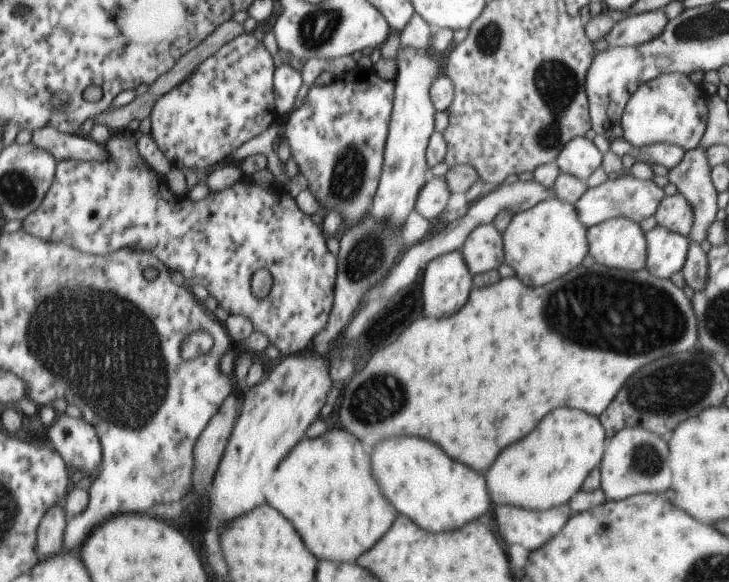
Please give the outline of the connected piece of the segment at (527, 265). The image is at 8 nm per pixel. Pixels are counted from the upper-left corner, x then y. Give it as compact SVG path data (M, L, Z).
M553 196L523 212L514 213L507 228L501 232L501 244L503 249L503 264L513 269L514 275L522 282L529 282L529 286L543 286L555 279L568 274L573 268L577 268L583 258L587 256L587 232L584 223L580 220L576 207L568 201L559 200Z

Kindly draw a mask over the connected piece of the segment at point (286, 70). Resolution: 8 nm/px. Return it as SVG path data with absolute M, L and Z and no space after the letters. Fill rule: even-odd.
M288 63L277 66L274 85L279 116L293 111L303 84L302 71L295 70Z

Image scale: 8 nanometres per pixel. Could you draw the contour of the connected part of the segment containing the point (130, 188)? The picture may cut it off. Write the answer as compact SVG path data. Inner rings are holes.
M114 133L112 137L104 144L109 152L109 160L93 161L93 160L64 160L57 164L56 175L53 180L52 187L49 188L48 194L43 200L43 204L35 212L32 212L27 219L23 221L23 228L29 234L35 234L43 240L49 242L55 242L59 244L65 236L69 240L71 237L71 246L73 248L81 249L81 252L93 252L93 254L113 254L119 248L131 248L131 246L137 246L135 250L141 250L141 252L151 252L153 256L157 256L171 272L181 272L186 280L186 286L197 286L200 284L204 286L206 290L214 296L217 304L221 306L225 311L230 314L243 314L247 318L251 318L255 331L265 332L273 344L281 352L281 357L287 357L289 355L299 355L299 352L303 352L316 336L325 330L327 326L327 316L329 316L329 310L331 310L331 302L333 302L333 284L335 284L335 276L337 276L337 262L335 262L335 256L325 248L325 231L321 225L316 225L311 216L305 214L296 198L290 196L288 192L282 188L282 185L277 186L265 186L265 184L257 184L257 182L244 178L235 182L231 188L225 188L219 192L210 192L207 198L203 200L193 200L189 195L177 195L171 191L169 185L165 181L165 177L161 175L157 170L154 170L147 160L142 156L138 148L138 140L135 141L132 137L124 136L123 133ZM267 268L271 270L271 274L274 278L273 290L265 301L261 301L253 294L253 276L256 270Z

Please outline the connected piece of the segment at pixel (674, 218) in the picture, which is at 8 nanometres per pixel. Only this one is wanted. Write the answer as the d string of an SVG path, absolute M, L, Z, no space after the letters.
M679 193L665 195L653 215L657 225L668 229L669 232L680 233L681 236L687 237L692 230L694 223L692 207Z

